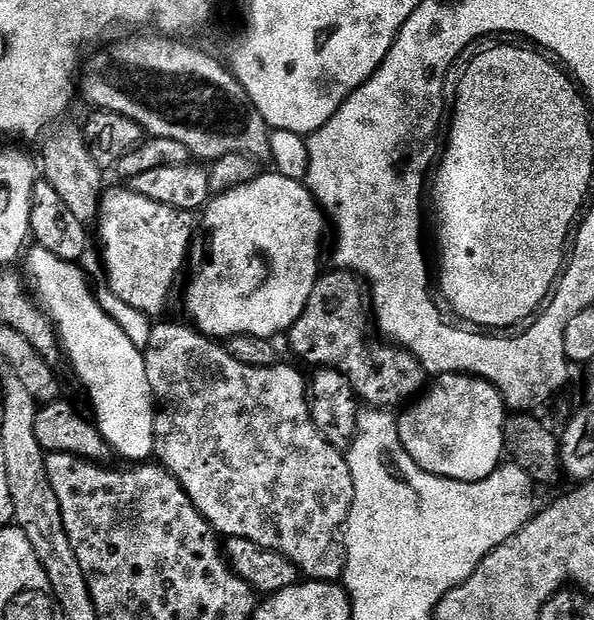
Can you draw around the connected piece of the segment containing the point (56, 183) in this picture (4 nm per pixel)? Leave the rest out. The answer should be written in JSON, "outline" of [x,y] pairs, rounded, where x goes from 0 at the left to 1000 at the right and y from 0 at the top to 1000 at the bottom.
{"outline":[[[131,202],[98,210],[94,208],[71,231],[74,232],[72,261],[69,255],[71,292],[89,297],[96,316],[103,316],[103,323],[121,339],[123,348],[130,348],[130,355],[136,355],[141,361],[158,360],[167,350],[167,331],[173,326],[177,311],[175,276],[168,274],[163,265],[157,265],[157,252],[150,252],[150,239]]]}

